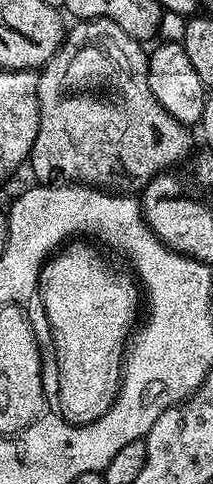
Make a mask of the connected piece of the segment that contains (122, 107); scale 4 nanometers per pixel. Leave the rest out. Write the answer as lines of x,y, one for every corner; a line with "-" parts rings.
83,19
73,24
75,27
65,32
62,44
58,46
56,52
46,66
41,68
38,76
38,92
40,93
40,129
36,133
36,141
30,150
28,167
34,170
35,180
38,181
77,181
87,185
101,185
106,189
130,189
133,183
145,185
156,175
161,175
163,171
173,168
187,158
190,147
190,135
187,128
180,121
176,121
152,97
152,89
148,85
148,69
150,60
147,52
142,52
143,44
139,40
128,37
120,25
116,25
107,19

